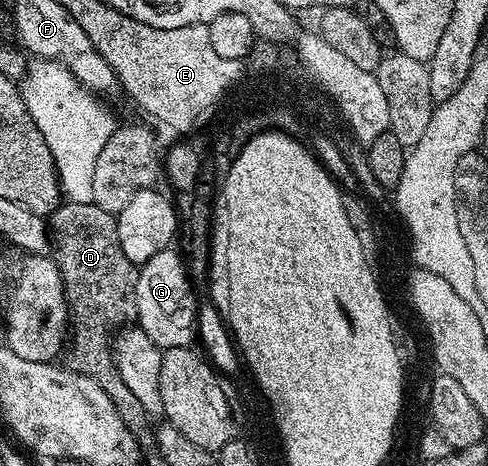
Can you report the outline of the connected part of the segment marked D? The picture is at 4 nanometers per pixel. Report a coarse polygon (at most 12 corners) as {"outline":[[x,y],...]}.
{"outline":[[96,203],[51,213],[71,316],[68,366],[97,381],[130,431],[148,413],[115,370],[138,318],[139,267]]}

